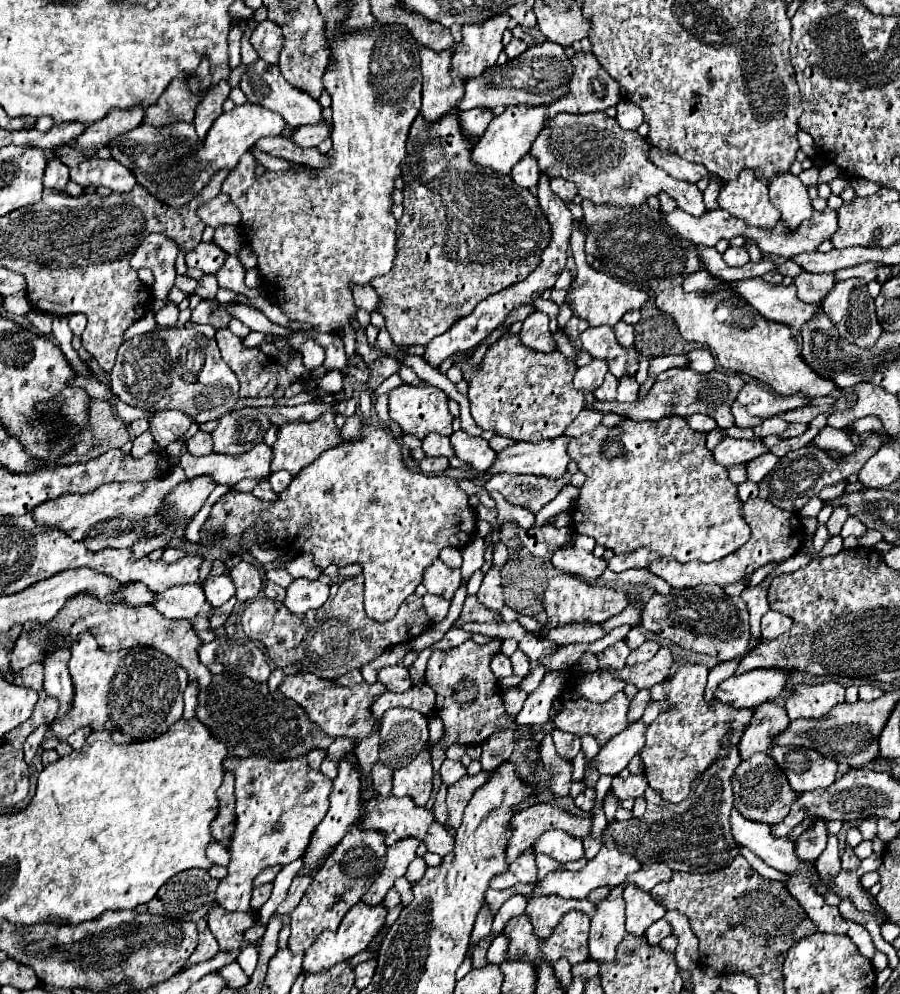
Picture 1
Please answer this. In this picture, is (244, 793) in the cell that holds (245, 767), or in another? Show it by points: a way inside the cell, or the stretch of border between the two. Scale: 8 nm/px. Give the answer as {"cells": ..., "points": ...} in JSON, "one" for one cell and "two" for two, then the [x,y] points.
{"cells":"one","points":[[241,791]]}

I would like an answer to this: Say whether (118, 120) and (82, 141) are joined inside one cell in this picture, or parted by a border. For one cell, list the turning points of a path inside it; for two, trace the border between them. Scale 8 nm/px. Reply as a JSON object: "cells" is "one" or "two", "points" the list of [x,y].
{"cells":"one","points":[[83,141]]}

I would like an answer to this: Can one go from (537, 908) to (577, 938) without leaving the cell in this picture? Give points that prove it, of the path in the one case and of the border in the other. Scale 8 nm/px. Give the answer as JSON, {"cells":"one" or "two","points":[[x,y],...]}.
{"cells":"two","points":[[525,912],[533,920],[534,932],[544,938],[547,938],[552,933],[552,930],[567,911],[581,910],[590,918]]}

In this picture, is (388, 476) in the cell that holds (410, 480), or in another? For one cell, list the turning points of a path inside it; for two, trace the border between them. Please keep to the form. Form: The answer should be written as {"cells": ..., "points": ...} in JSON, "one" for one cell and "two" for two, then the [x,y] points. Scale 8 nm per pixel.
{"cells":"one","points":[[392,474]]}

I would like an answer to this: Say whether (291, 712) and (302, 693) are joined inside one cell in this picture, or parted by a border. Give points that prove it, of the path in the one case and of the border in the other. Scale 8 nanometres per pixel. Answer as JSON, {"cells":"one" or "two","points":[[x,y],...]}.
{"cells":"two","points":[[279,690],[283,692],[283,695],[296,701],[307,712],[311,721],[314,721],[321,728],[323,733],[334,738]]}

